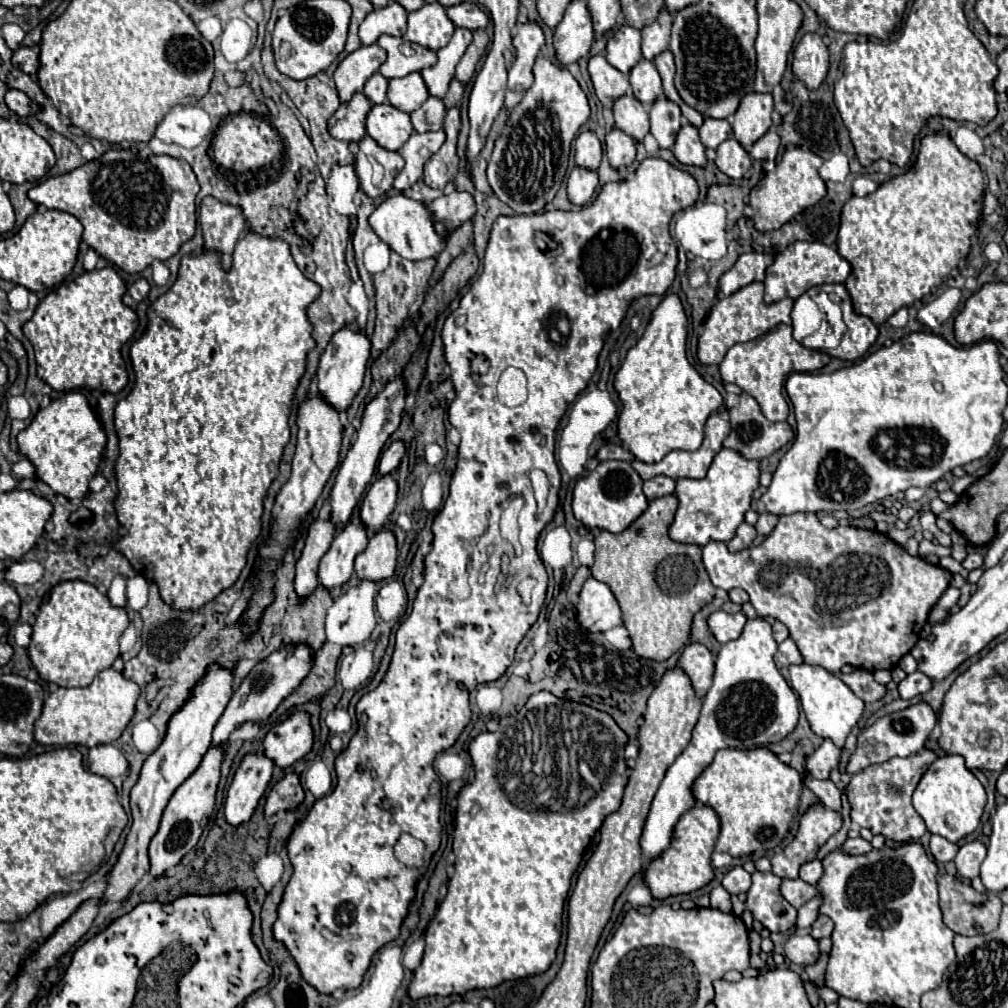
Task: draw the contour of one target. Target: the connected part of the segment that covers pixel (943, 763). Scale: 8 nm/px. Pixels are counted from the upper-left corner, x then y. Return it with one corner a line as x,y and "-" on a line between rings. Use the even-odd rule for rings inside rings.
943,755
931,763
913,793
913,807
925,821
927,831
937,833
951,843
957,843
977,829
985,803
985,789
981,781
965,767
965,759
961,755

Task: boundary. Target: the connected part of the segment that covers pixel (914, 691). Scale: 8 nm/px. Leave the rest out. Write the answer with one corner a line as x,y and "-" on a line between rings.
915,671
911,675
907,675
901,683
899,683
899,695
901,699
913,699
919,693
925,693
931,689
931,679
927,679
921,671

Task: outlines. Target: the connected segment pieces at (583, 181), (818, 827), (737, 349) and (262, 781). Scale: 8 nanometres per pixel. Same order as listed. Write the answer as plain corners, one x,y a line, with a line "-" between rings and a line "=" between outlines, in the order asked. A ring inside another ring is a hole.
575,167
575,169
569,173
569,179
567,179
569,199
571,199
575,205
585,205
585,203
591,199
591,195
595,193
595,187
597,187
597,185
599,185
597,171
=
823,803
811,805
797,827
795,839
783,849
781,855
771,857
773,873
781,879
799,877
799,865
815,859
819,847
843,825
841,811
825,809
=
777,325
773,331
769,331
767,335
761,335
755,341
733,345
725,353
719,369
721,369
721,377
725,383
735,383
743,391
747,391
755,397
755,401
761,405
763,415
769,421
785,421
789,415
789,407
783,397
783,383
789,377
789,373
821,369
829,363
829,359
831,357
827,353
815,351
815,349
805,349
801,343
797,343
791,335
789,325
=
247,753
235,771
233,783
225,799
225,819
231,825
241,825
251,819
259,799
263,797
275,763
265,753

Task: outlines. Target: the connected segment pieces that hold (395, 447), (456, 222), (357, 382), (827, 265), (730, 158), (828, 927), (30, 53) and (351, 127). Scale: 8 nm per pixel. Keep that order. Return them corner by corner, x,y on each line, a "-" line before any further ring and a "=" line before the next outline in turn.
399,439
399,441
393,441
383,453
381,453
381,459
379,459
379,475
385,475
385,473
391,473
397,469
401,457
405,455
405,443
=
453,189
447,195
441,195
431,205
431,215
435,217
437,231
441,235
453,233
463,221
471,219
475,215
475,201
469,193
=
349,323
343,325
343,329
339,329
331,337
325,353
321,355
317,377
319,377
319,393
337,411
347,409
351,405
353,397
357,395
357,391
361,389
369,355
371,355
371,341
369,341
369,337
365,335
365,331
361,331
361,329
357,329
357,327
349,325
=
795,241
791,243
783,253
775,257
775,261
767,267
767,277
763,281
765,285
765,303
775,303
783,297
797,299
807,289
823,283
845,283
847,275
851,273
851,265
829,245
823,245
819,241
=
727,139
717,147
715,165
731,179
741,179
751,167
749,153
735,139
=
819,915
817,921
811,927
811,937
821,939
821,937
831,937
833,931
833,921
827,915
=
21,45
19,49
13,51
11,61
17,69
21,69
27,75
35,75
37,69
39,69
39,55
31,47
25,47
25,45
=
355,93
355,97
335,111
329,119
329,133
341,141
359,141
365,135
365,117
371,109
371,101
365,93

